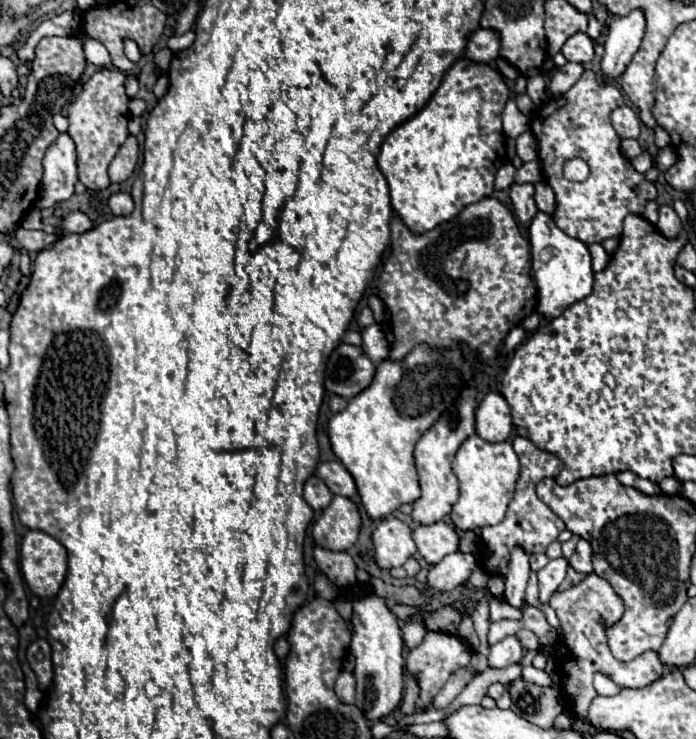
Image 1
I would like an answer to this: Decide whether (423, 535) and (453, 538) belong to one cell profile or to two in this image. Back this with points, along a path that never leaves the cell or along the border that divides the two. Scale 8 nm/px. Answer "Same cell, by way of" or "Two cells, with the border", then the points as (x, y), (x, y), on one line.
Same cell, by way of (436, 529)

